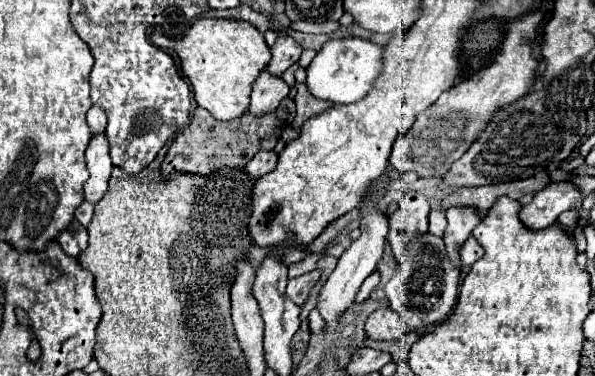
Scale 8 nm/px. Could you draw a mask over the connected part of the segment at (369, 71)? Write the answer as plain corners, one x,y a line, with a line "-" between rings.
362,38
328,40
306,68
308,92
318,100
334,104
350,104
364,98
374,78
378,76
378,70
382,70
382,52
384,52
382,46

